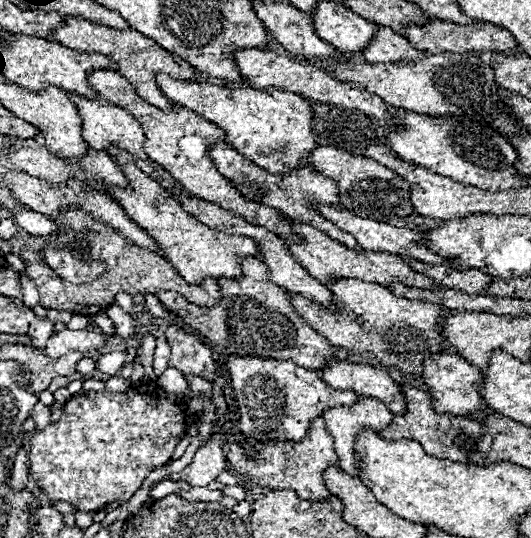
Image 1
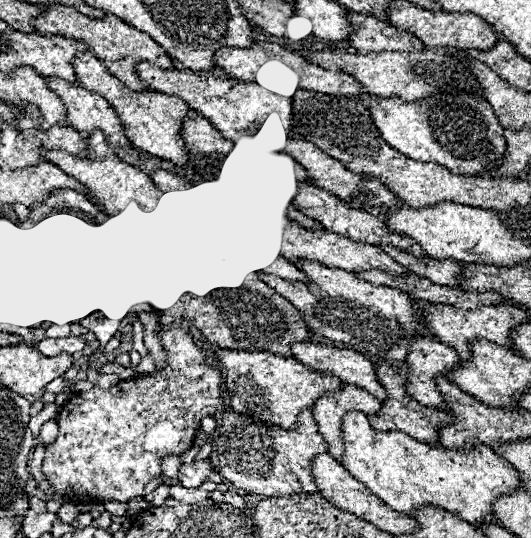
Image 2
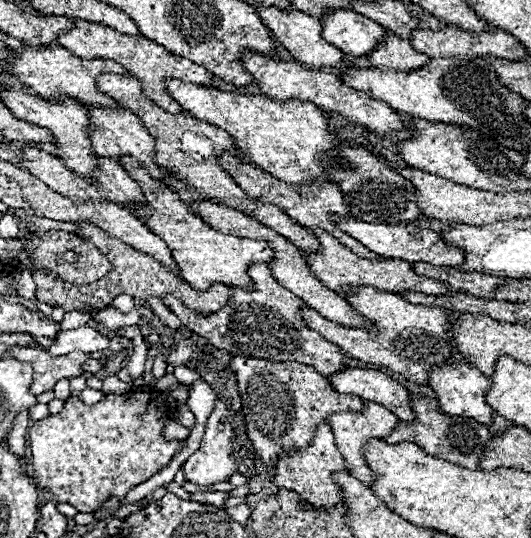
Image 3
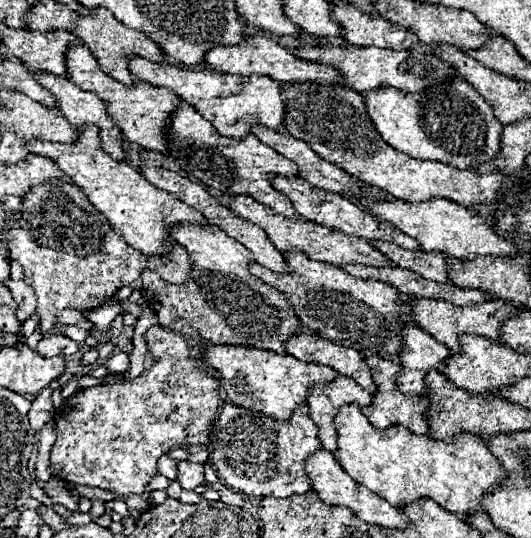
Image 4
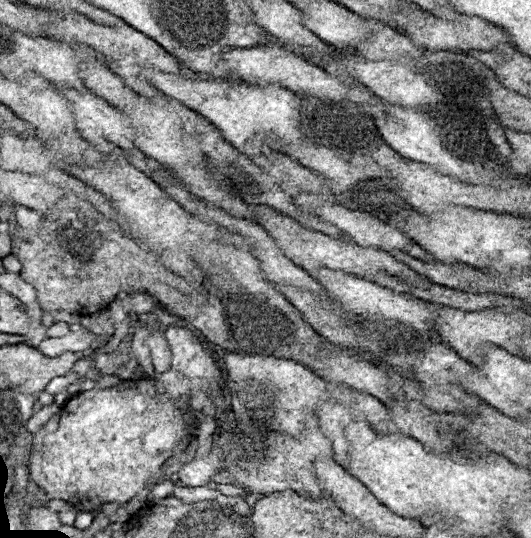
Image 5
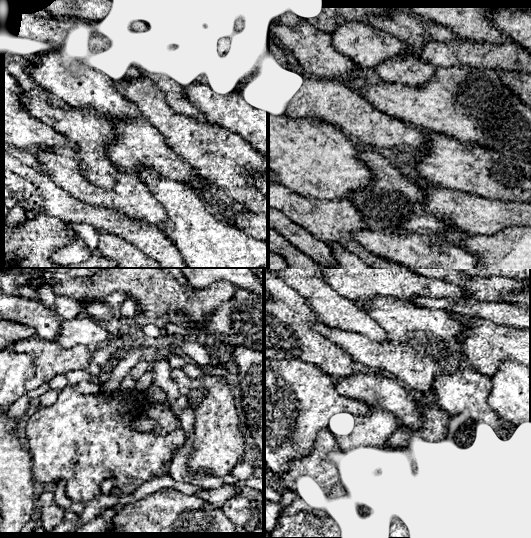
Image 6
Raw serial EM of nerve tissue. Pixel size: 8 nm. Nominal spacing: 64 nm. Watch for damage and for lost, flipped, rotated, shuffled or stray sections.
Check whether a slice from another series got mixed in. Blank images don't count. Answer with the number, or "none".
none

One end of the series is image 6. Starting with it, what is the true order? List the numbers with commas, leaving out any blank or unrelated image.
6, 3, 1, 5, 2, 4

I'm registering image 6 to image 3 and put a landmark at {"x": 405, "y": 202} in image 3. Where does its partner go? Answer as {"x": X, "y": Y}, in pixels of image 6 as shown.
{"x": 409, "y": 209}

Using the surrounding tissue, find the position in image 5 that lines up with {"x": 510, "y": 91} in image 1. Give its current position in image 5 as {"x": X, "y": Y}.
{"x": 510, "y": 91}

